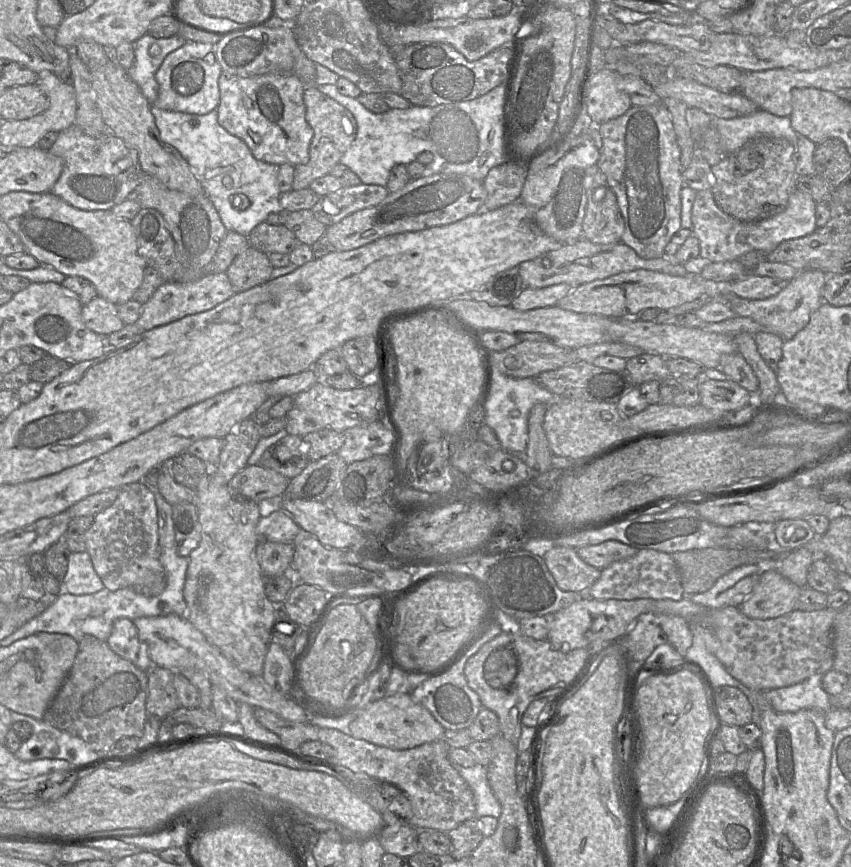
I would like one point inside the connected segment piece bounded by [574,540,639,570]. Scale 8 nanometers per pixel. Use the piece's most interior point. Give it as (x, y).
(601, 555)

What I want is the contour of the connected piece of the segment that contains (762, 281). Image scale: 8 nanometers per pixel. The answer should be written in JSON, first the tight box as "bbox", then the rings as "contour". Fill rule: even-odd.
{"bbox":[730,273,787,299],"contour":[[[748,273],[730,284],[730,293],[745,299],[766,299],[779,293],[787,282],[768,276]]]}

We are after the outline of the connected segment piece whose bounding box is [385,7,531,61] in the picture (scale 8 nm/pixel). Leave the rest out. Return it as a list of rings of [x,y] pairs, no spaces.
[[[515,9],[508,15],[486,19],[470,19],[467,16],[460,18],[434,18],[433,20],[416,26],[394,27],[389,42],[385,44],[392,46],[408,46],[419,42],[442,42],[453,46],[462,53],[469,61],[478,60],[490,52],[499,48],[510,48],[513,52],[517,43],[521,40],[516,37],[518,30],[525,22],[531,10]]]

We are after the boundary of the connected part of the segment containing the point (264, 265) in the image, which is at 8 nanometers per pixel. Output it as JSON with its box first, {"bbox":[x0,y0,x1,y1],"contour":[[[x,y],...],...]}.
{"bbox":[226,246,273,293],"contour":[[[249,246],[233,260],[226,274],[239,293],[271,280],[273,269],[266,253]]]}

